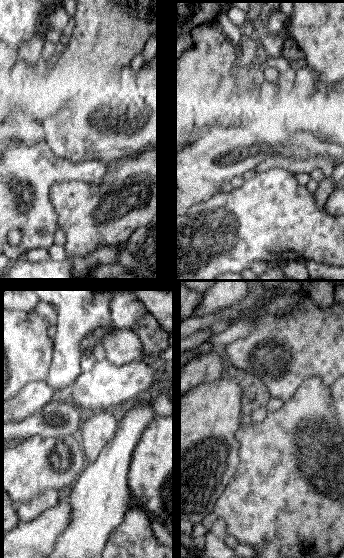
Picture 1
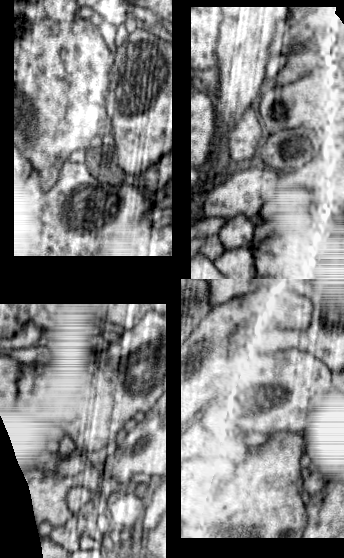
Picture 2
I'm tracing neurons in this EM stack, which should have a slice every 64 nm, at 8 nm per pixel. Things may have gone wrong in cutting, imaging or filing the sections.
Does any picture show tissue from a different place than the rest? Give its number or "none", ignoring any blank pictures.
none

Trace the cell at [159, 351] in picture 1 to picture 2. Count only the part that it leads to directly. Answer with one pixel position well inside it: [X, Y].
[212, 247]

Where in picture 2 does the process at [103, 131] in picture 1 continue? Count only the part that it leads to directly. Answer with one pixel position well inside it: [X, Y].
[278, 393]

